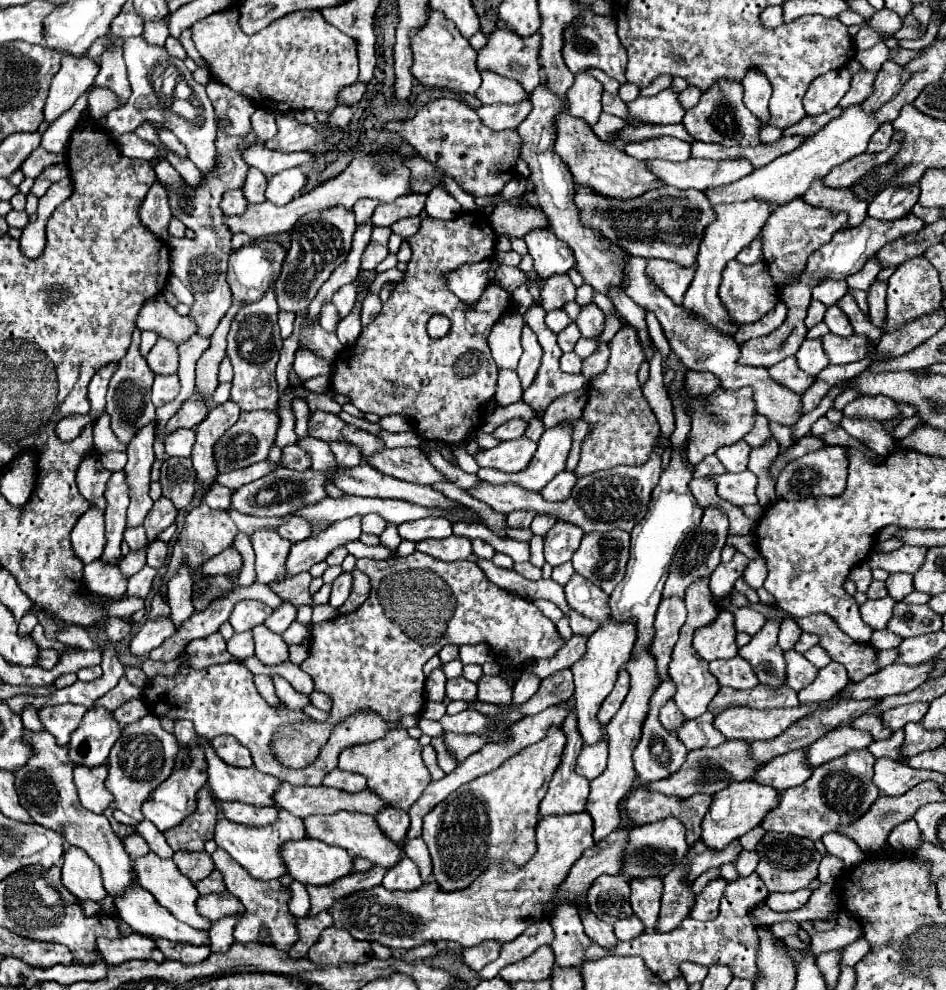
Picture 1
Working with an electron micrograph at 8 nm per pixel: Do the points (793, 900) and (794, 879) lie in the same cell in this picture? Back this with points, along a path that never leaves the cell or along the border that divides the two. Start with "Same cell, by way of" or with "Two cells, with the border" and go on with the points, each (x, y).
Two cells, with the border (770, 893), (789, 893), (802, 890), (803, 888), (810, 886), (810, 883), (817, 877)

